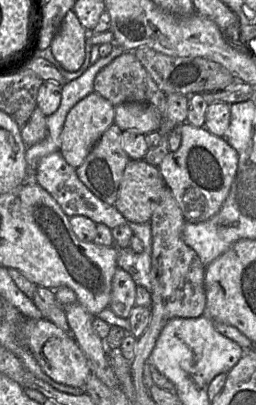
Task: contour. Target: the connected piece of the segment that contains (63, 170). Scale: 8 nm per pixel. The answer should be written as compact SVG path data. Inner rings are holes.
M59 151L39 161L33 180L54 198L68 217L82 215L96 224L103 223L110 229L127 223L115 205L109 205L100 200L80 181L76 168L70 166Z

